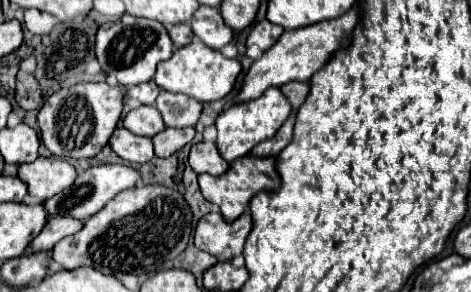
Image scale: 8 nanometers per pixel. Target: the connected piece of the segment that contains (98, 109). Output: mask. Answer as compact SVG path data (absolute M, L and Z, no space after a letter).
M107 82L77 84L51 94L39 110L41 140L51 154L61 158L93 158L109 142L123 110L123 94Z

